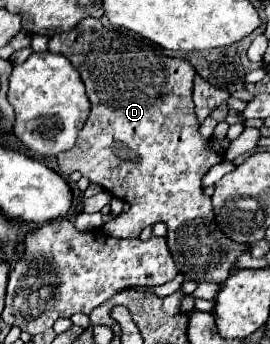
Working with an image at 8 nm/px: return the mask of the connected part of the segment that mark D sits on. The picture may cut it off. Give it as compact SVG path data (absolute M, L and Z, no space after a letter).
M93 17L83 19L75 29L67 33L53 35L49 41L49 51L65 55L73 63L87 87L87 97L91 101L91 113L79 131L75 147L57 155L61 171L65 175L79 171L91 183L101 185L113 197L129 203L127 213L117 215L107 225L103 225L105 233L119 239L133 239L139 237L145 227L163 221L167 223L167 245L171 257L185 281L207 281L217 285L225 283L237 259L251 247L231 241L217 227L211 199L203 193L201 179L213 165L223 161L223 153L211 151L213 141L207 141L199 133L199 121L191 99L195 77L191 63L163 55L155 43L135 33L107 29L99 19Z

